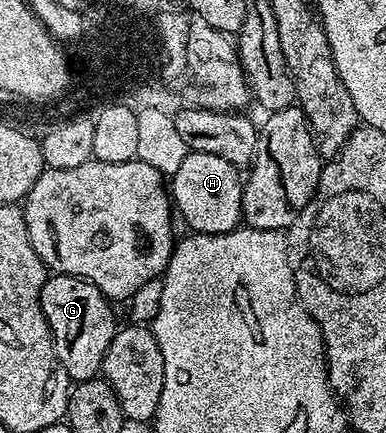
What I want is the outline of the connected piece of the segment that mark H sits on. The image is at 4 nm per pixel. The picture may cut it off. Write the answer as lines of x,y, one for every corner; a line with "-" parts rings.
188,151
175,175
169,179
169,194
174,210
200,235
229,233
240,226
243,218
243,185
240,168
229,165
217,153

